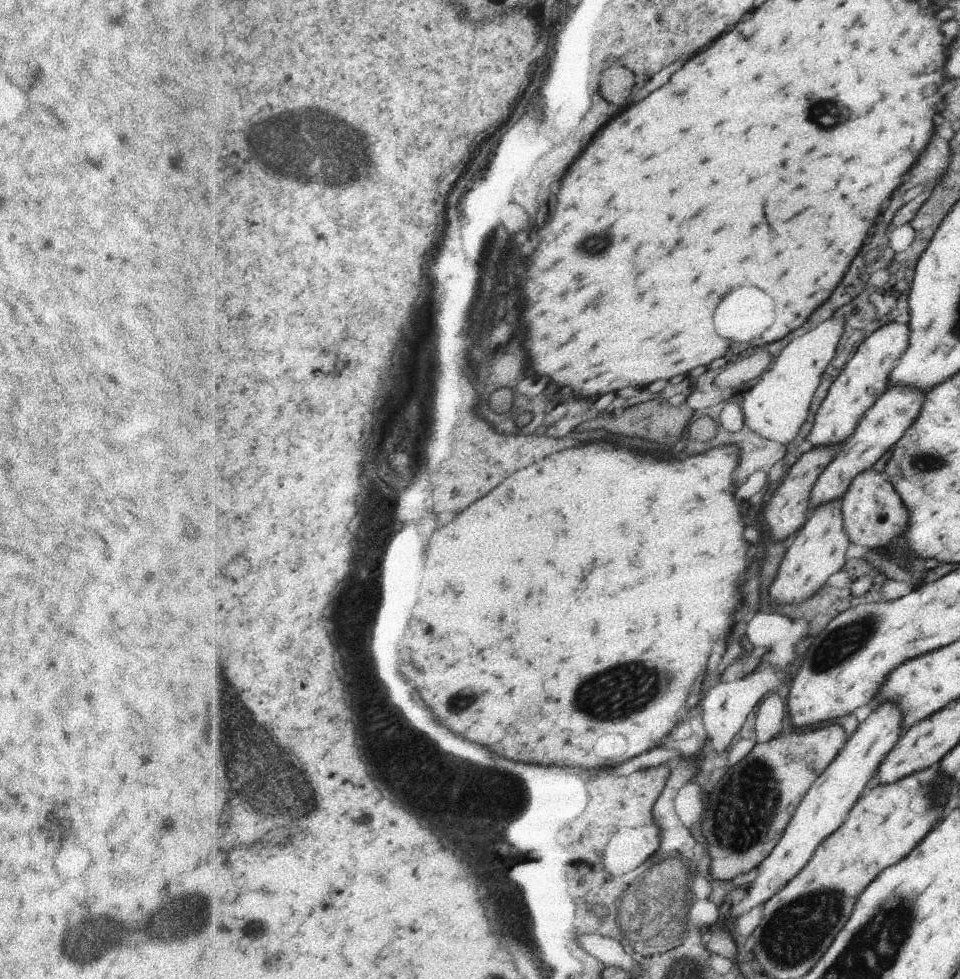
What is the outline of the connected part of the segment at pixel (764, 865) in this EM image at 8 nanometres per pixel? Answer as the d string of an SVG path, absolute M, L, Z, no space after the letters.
M892 702L882 706L877 704L868 718L859 724L858 730L850 736L837 759L818 776L814 786L798 804L798 810L790 818L790 824L786 826L786 832L782 834L774 850L756 867L756 878L746 885L744 898L730 905L730 919L744 916L752 908L777 895L810 862L814 848L844 822L850 808L856 804L862 788L872 780L882 760L890 756L890 750L894 748L894 744L898 744L896 740L902 740L900 728L904 722L900 722L898 718L900 710L894 708L896 704Z

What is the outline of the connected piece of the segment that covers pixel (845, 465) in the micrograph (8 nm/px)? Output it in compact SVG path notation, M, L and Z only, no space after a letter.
M889 387L885 394L866 412L853 435L838 448L833 462L818 476L813 495L810 496L810 508L838 500L849 490L850 484L862 471L871 469L888 450L892 450L898 440L904 436L904 432L912 426L914 418L920 412L922 400L924 400L924 394L920 396L920 392L908 392L908 390L904 392L904 390L898 390L898 388L892 390L892 387Z

